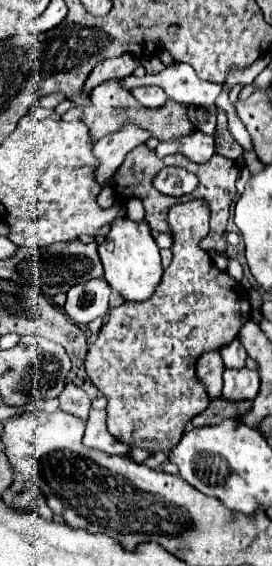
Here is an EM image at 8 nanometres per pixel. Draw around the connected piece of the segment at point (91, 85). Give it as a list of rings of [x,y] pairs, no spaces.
[[[121,55],[117,59],[107,59],[107,61],[101,61],[89,75],[87,79],[87,89],[89,93],[103,81],[107,79],[113,79],[113,77],[127,77],[135,71],[135,67],[139,67],[139,59],[135,55]]]

